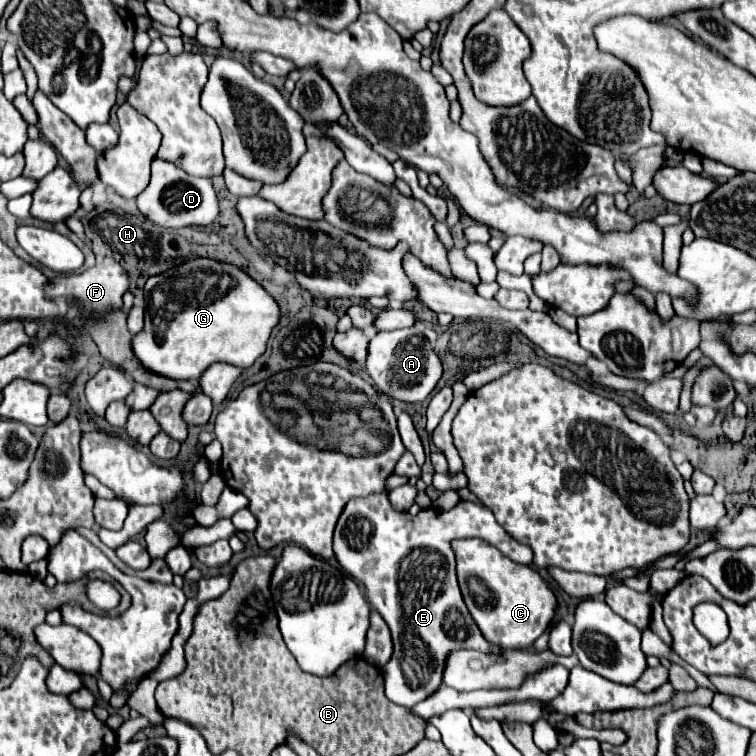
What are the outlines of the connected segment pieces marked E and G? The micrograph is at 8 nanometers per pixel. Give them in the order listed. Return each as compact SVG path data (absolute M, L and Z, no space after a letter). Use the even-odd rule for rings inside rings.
M379 493L351 499L337 521L333 535L335 557L343 573L363 585L365 599L389 625L395 651L389 665L382 668L385 695L401 707L425 701L443 685L449 653L459 649L473 649L487 655L499 653L475 625L457 585L455 557L449 543L463 537L483 537L517 563L529 565L533 561L531 549L507 535L487 507L467 501L459 501L445 513L430 507L411 517L409 513L395 511L387 495ZM349 535L359 535L359 543L357 537L351 543Z
M193 259L147 279L145 327L131 347L139 363L161 377L193 381L213 363L251 367L265 351L271 329L279 321L275 299L243 269L211 259Z

